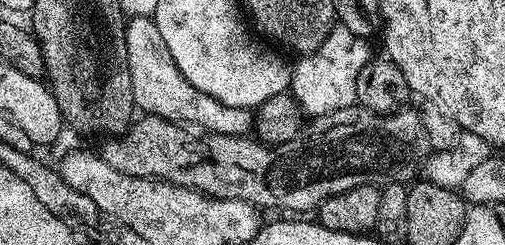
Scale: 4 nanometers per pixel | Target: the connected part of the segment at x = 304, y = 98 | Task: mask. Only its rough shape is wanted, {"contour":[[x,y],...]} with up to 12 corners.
{"contour":[[337,24],[296,59],[291,93],[306,115],[358,105],[366,39]]}

